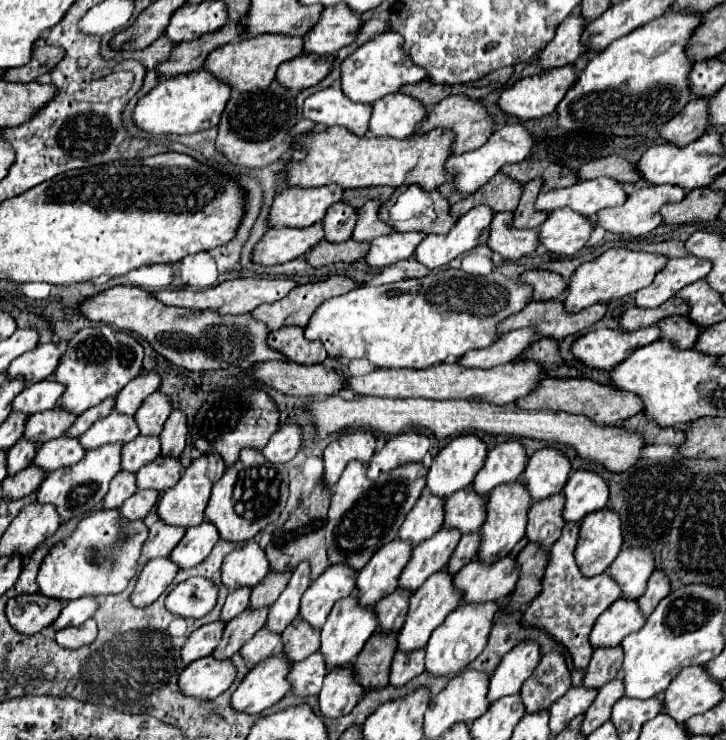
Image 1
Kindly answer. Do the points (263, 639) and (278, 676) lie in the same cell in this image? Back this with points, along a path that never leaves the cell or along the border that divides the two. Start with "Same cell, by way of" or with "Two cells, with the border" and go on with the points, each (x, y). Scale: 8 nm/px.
Two cells, with the border (250, 669), (255, 668), (256, 664), (259, 664), (262, 660), (265, 660), (268, 656), (283, 653)

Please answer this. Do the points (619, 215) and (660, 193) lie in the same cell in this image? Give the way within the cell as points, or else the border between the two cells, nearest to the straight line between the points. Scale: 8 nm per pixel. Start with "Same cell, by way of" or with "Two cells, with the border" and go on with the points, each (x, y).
Same cell, by way of (637, 211)

